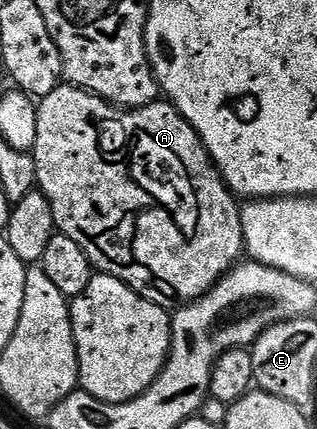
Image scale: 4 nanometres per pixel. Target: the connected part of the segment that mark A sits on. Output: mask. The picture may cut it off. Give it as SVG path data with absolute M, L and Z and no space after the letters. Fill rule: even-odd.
M63 85L57 87L52 93L48 93L48 97L41 99L37 108L38 128L32 154L36 161L38 187L52 205L55 228L61 234L72 237L72 241L76 241L76 245L80 245L80 249L84 249L84 253L88 253L91 263L101 274L111 275L124 281L133 291L149 293L154 297L167 295L170 299L179 299L179 304L185 305L193 303L195 299L205 297L226 274L238 266L246 249L239 200L226 186L222 174L218 172L213 157L208 153L208 149L196 133L196 129L192 129L190 122L174 108L173 103L159 101L150 103L146 107L119 109L107 103L105 99L101 99L99 95L93 95L90 91Z

